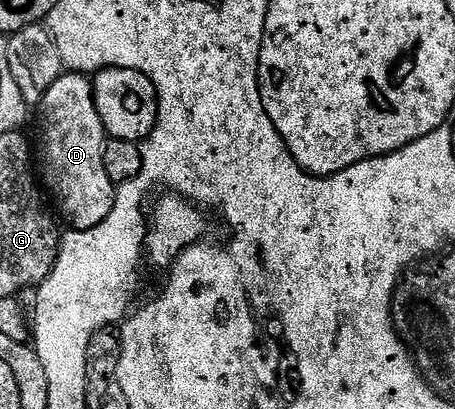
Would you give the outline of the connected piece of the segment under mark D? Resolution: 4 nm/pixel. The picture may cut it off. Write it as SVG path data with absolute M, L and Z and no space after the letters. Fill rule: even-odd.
M66 71L47 90L39 105L41 111L41 160L45 163L43 184L57 199L56 211L69 219L68 227L91 230L111 214L115 186L103 167L107 133L99 118L93 97L93 82L88 75Z

